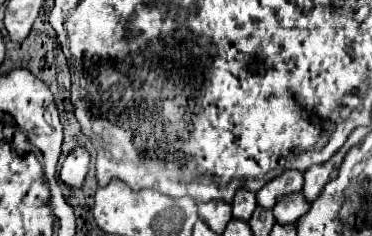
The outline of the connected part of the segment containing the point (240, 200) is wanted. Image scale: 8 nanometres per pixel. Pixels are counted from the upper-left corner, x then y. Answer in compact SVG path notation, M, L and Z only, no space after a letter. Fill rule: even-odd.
M239 188L235 198L233 198L233 216L241 218L241 220L249 220L255 206L257 206L255 194L251 190L247 190L247 188Z

